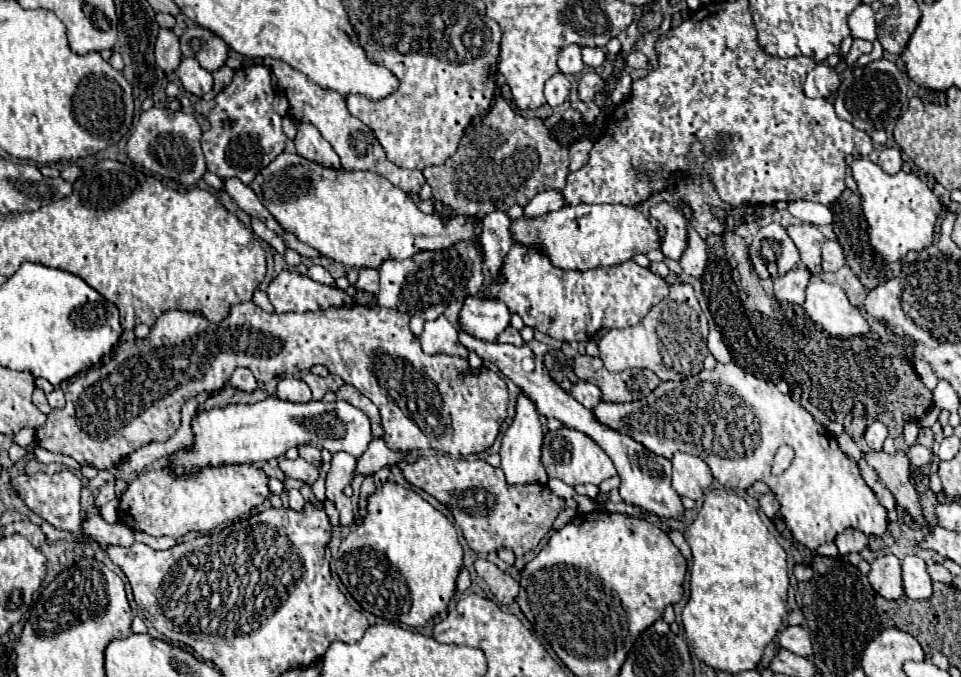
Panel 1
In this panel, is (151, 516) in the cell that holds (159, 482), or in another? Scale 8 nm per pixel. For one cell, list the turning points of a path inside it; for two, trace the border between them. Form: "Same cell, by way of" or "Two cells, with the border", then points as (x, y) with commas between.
Same cell, by way of (164, 490), (157, 504)

